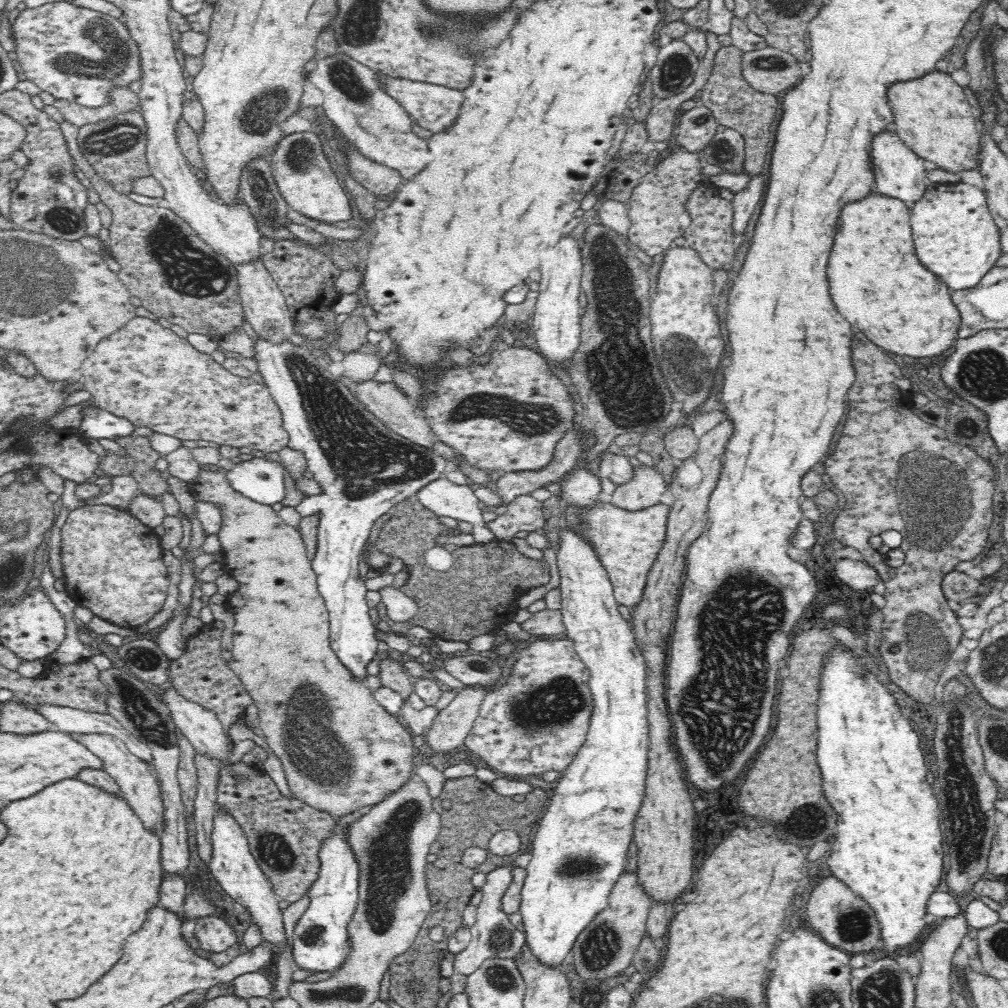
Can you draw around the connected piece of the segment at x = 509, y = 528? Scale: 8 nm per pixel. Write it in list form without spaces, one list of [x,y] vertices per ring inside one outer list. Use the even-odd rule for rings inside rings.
[[[522,494],[516,496],[512,502],[506,504],[506,512],[502,515],[498,515],[492,522],[486,522],[486,527],[495,534],[495,538],[508,540],[512,538],[514,534],[524,534],[525,532],[534,531],[537,528],[544,526],[546,519],[546,511],[542,506],[542,498],[535,498],[532,495]]]

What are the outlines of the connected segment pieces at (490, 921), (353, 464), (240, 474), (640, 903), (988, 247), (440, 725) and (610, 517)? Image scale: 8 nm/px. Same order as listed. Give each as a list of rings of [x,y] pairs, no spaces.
[[[531,853],[518,855],[510,864],[496,867],[485,875],[481,887],[482,898],[476,906],[476,920],[471,929],[471,940],[466,948],[454,954],[453,970],[458,974],[472,974],[485,960],[502,958],[514,959],[525,942],[525,934],[516,929],[510,922],[509,916],[503,911],[502,899],[513,879],[513,870],[516,867],[525,869],[530,862]]]
[[[259,335],[252,341],[255,353],[252,358],[257,362],[258,372],[280,409],[282,426],[289,436],[287,446],[304,455],[306,471],[311,472],[312,479],[318,483],[318,492],[305,495],[295,509],[303,517],[318,515],[317,548],[310,562],[317,575],[318,591],[328,609],[330,646],[354,679],[363,684],[362,681],[368,676],[367,666],[374,661],[378,652],[376,630],[366,600],[368,590],[365,588],[365,578],[359,574],[364,544],[380,516],[415,495],[428,482],[445,475],[451,465],[436,450],[413,443],[388,428],[382,419],[376,418],[356,399],[344,379],[326,370],[324,364],[303,344],[297,346],[290,339],[272,342]]]
[[[246,454],[241,464],[236,464],[232,470],[227,472],[227,479],[229,485],[244,496],[260,504],[273,505],[284,498],[284,472],[284,467],[278,462],[271,462],[262,457],[251,457]]]
[[[624,871],[612,887],[608,904],[577,936],[574,951],[574,968],[582,978],[604,980],[628,968],[638,944],[647,934],[647,920],[652,898],[639,884],[636,871]]]
[[[928,182],[920,199],[910,210],[914,246],[920,262],[952,290],[976,286],[1002,255],[1000,228],[988,211],[984,191],[963,182]]]
[[[460,688],[456,698],[439,710],[430,728],[424,733],[424,740],[434,755],[434,758],[428,761],[443,761],[456,747],[462,746],[479,714],[482,700],[488,694],[487,688]]]
[[[598,498],[592,506],[563,506],[561,524],[563,529],[574,531],[594,548],[597,559],[608,574],[613,594],[618,603],[631,608],[640,602],[648,574],[659,556],[666,534],[666,520],[669,506],[658,502],[640,510],[626,510],[614,503],[603,502]]]

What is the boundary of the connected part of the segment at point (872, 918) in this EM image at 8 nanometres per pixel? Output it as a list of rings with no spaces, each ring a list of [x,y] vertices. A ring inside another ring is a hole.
[[[830,874],[808,890],[810,898],[804,904],[806,920],[828,944],[842,948],[851,955],[874,955],[881,945],[881,928],[874,909],[860,895],[852,892],[847,884]]]

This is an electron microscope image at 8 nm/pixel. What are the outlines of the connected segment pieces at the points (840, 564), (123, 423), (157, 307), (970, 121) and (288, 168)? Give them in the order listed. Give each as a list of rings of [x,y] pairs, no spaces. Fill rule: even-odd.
[[[842,558],[836,563],[836,574],[840,580],[850,584],[860,593],[871,593],[882,581],[880,572],[876,571],[868,562],[855,562]]]
[[[91,404],[81,408],[80,432],[89,440],[107,438],[114,440],[122,436],[130,436],[135,426],[126,419],[103,411]]]
[[[64,119],[59,123],[77,169],[93,184],[101,202],[112,211],[108,244],[120,265],[117,275],[131,296],[140,298],[141,306],[156,316],[164,316],[178,324],[186,333],[198,333],[219,341],[224,334],[244,324],[235,265],[225,256],[216,254],[194,229],[172,210],[159,206],[136,204],[115,191],[82,156],[78,147],[80,127]]]
[[[930,72],[922,78],[916,80],[906,80],[896,82],[888,88],[888,104],[894,112],[894,124],[900,140],[908,144],[914,152],[925,160],[935,162],[940,169],[951,170],[951,172],[960,172],[960,170],[978,169],[980,153],[978,152],[978,143],[980,140],[980,128],[978,126],[978,116],[974,108],[968,106],[964,90],[952,80],[950,72]]]
[[[296,132],[283,137],[274,148],[271,171],[285,202],[304,216],[325,223],[344,225],[352,218],[350,200],[334,175],[322,151],[320,138],[312,132]]]

